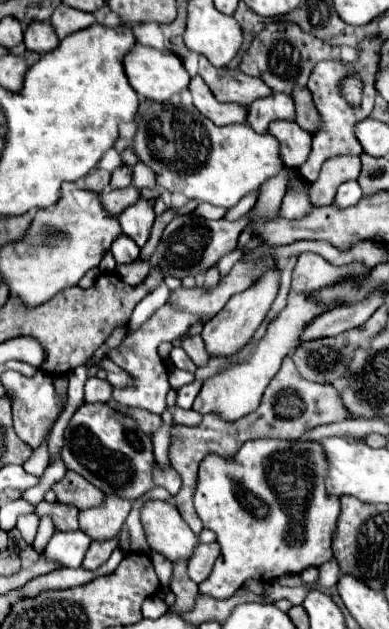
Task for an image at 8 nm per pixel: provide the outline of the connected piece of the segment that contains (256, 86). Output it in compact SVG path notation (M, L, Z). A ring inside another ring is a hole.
M199 56L199 76L209 84L219 102L237 102L249 106L259 98L271 96L271 88L263 80L255 80L239 70L215 68L205 56Z

